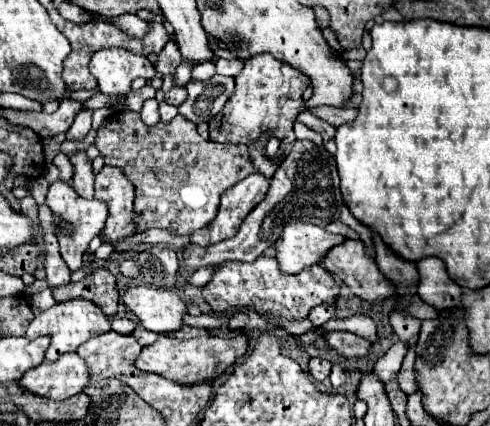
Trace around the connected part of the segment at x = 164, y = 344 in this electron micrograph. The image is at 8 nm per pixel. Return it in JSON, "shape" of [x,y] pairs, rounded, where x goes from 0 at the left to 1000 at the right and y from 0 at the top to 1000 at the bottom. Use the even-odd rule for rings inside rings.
{"shape":[[[486,779],[478,793],[441,793],[441,789],[408,789],[392,798],[355,798],[343,789],[327,789],[318,808],[290,822],[278,845],[278,859],[290,873],[327,878],[367,906],[396,906],[420,892],[437,892],[457,878],[473,854],[482,854],[506,822],[506,793]]]}

